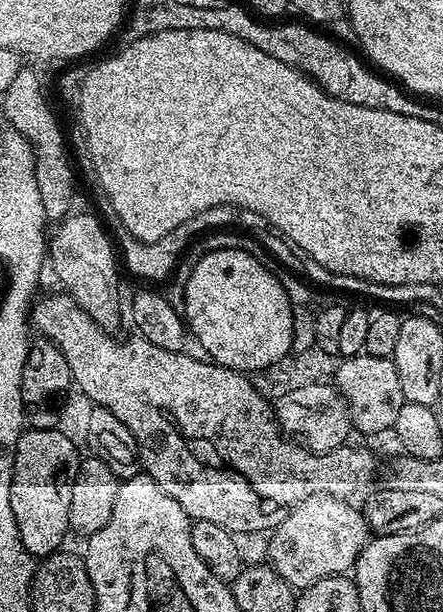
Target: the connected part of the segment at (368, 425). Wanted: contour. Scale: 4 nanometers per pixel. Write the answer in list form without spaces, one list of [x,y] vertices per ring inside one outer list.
[[[366,352],[343,358],[336,365],[333,384],[339,394],[348,401],[352,427],[358,433],[388,433],[394,427],[398,413],[405,403],[394,359],[374,357]]]

